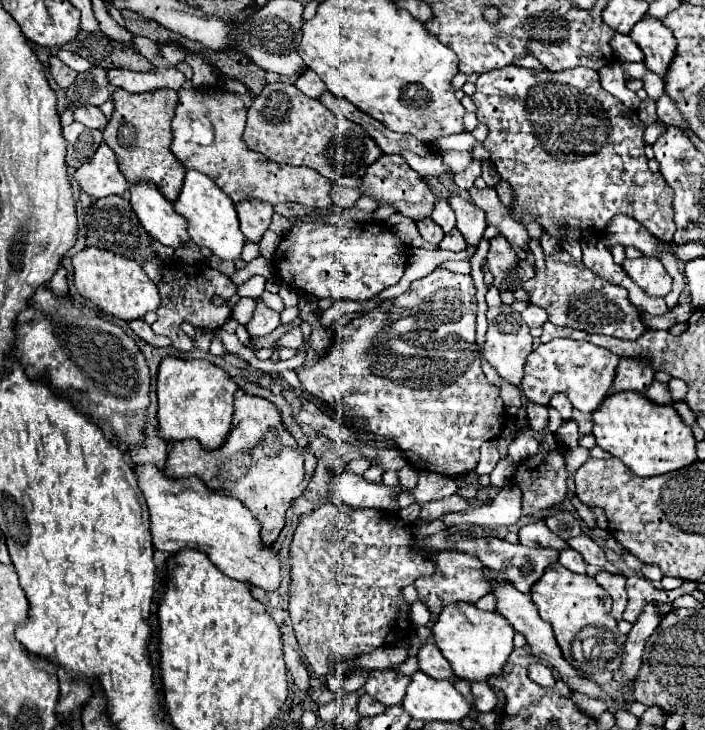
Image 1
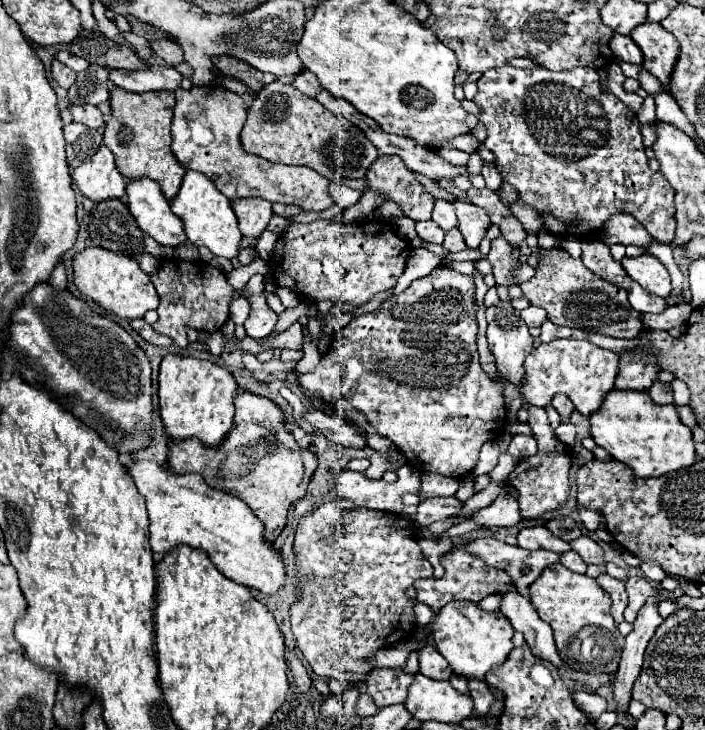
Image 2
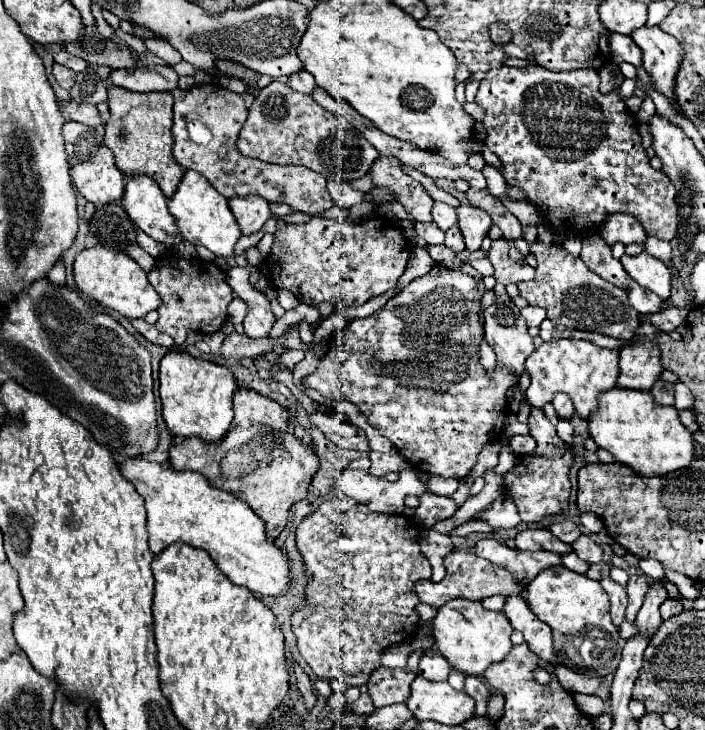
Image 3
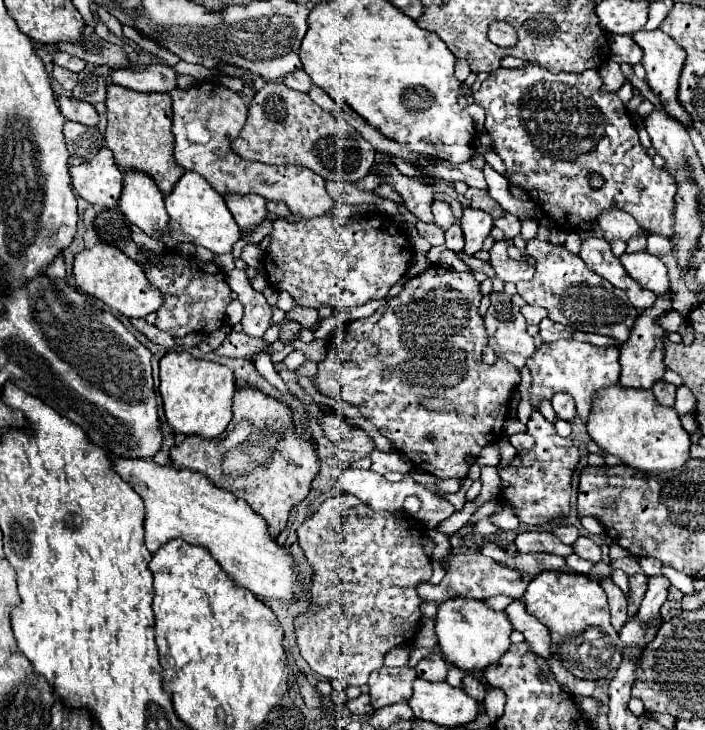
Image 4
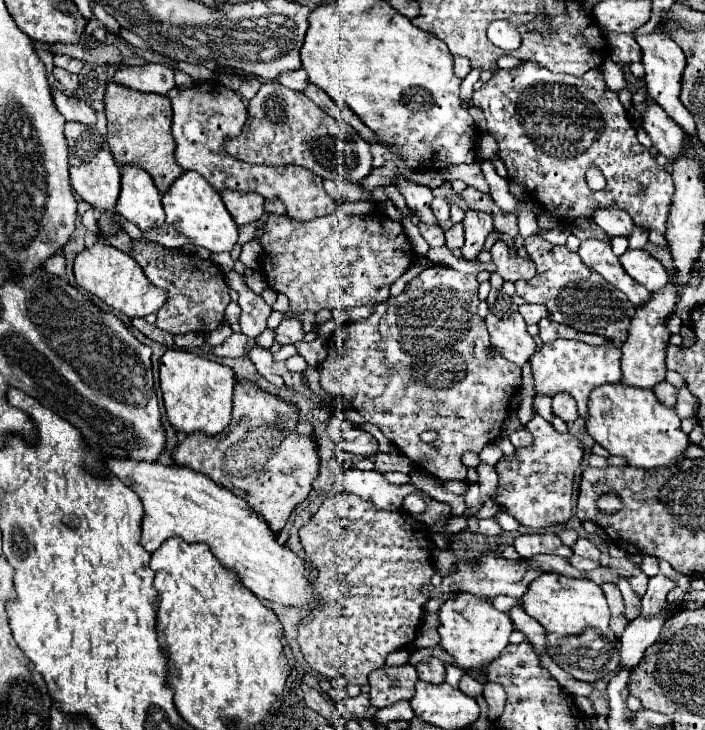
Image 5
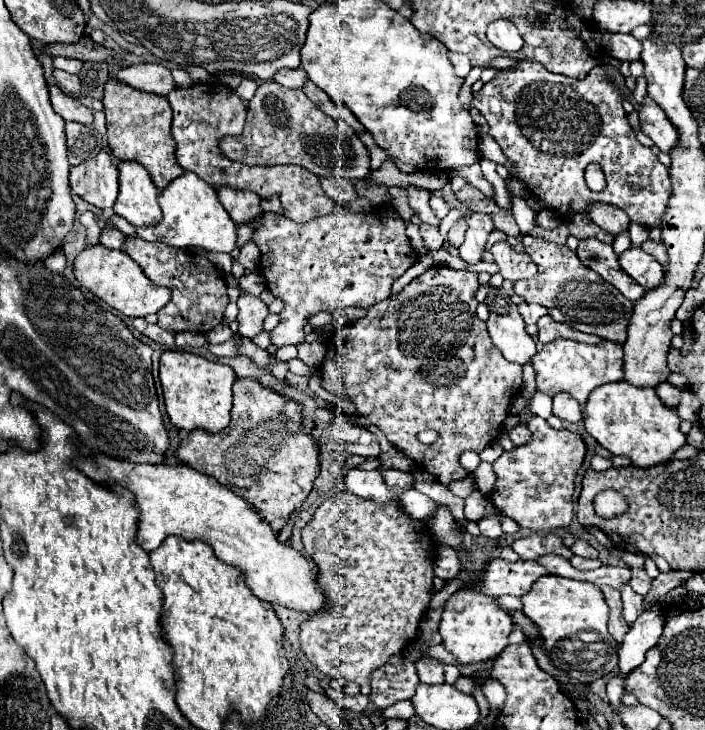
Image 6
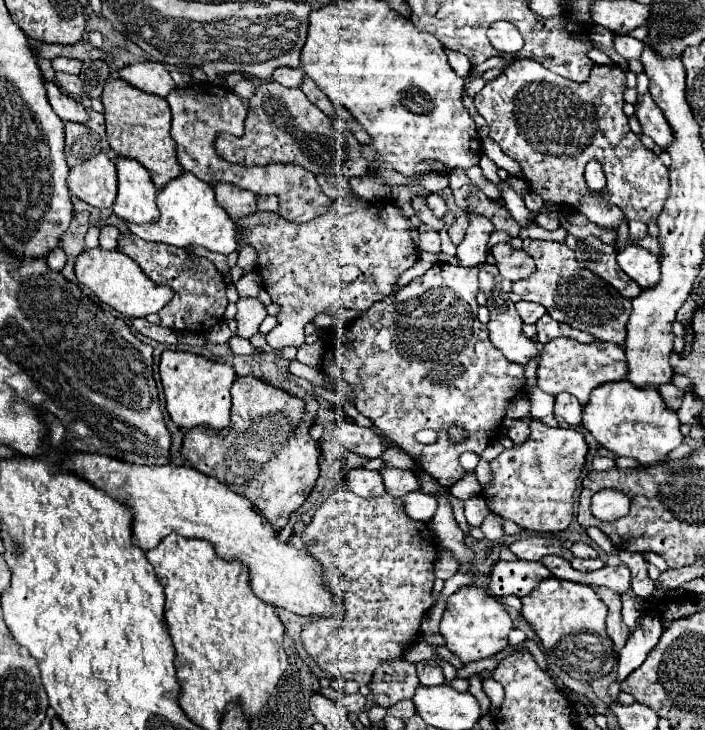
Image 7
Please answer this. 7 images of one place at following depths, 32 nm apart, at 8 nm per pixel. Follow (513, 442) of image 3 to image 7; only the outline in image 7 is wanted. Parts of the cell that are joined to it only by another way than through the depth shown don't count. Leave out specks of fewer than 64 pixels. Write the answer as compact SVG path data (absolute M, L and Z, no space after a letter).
M526 416L526 418L520 418L520 420L516 420L512 426L510 426L510 430L508 430L508 436L514 440L514 444L520 444L520 442L524 442L528 436L530 436L530 422L536 419L533 416Z

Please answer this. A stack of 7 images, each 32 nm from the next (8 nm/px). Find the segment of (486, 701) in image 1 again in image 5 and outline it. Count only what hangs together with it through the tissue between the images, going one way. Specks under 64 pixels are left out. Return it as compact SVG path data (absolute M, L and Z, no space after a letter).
M464 674L462 678L460 678L460 682L458 682L458 690L462 690L462 692L466 692L468 696L478 696L478 694L482 694L482 684L478 682L478 680L474 680L470 674Z

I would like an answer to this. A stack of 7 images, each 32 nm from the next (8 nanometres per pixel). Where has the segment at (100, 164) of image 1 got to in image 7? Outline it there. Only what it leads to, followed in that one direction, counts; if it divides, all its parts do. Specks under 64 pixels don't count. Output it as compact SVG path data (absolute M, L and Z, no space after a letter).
M104 152L70 168L66 184L74 196L98 210L110 210L116 200L116 168Z

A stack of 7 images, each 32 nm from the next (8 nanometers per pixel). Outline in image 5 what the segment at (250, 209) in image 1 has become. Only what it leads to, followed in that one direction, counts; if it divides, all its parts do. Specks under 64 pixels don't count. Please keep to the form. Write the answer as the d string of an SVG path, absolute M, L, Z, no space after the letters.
M224 190L224 192L220 192L220 196L222 196L226 210L230 212L230 216L234 218L234 222L238 226L256 222L264 216L264 198L260 198L258 194Z

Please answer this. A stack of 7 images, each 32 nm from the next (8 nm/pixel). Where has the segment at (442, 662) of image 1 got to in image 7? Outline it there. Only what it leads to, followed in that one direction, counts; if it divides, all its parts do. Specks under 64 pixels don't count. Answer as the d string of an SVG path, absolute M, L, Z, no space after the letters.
M418 662L416 664L416 674L422 686L440 686L446 682L442 668L436 662Z

